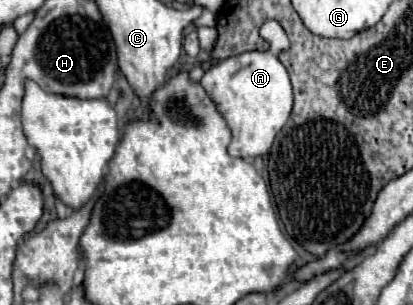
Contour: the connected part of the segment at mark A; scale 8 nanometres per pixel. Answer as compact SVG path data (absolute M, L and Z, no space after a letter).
M251 50L239 56L221 60L213 64L201 78L203 88L217 102L217 108L227 120L227 126L233 132L229 144L229 154L239 158L265 156L271 150L271 144L277 132L287 122L293 108L293 92L285 66L279 58L267 50Z

